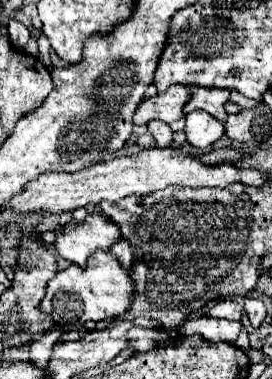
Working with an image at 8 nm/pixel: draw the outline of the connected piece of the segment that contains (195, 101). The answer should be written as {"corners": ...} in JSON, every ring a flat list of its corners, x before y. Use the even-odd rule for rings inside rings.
{"corners":[[190,87,190,101,184,105,184,115,202,109,216,117,218,121,226,121,224,113,224,103,228,101,228,91,226,89,212,89,212,87]]}

